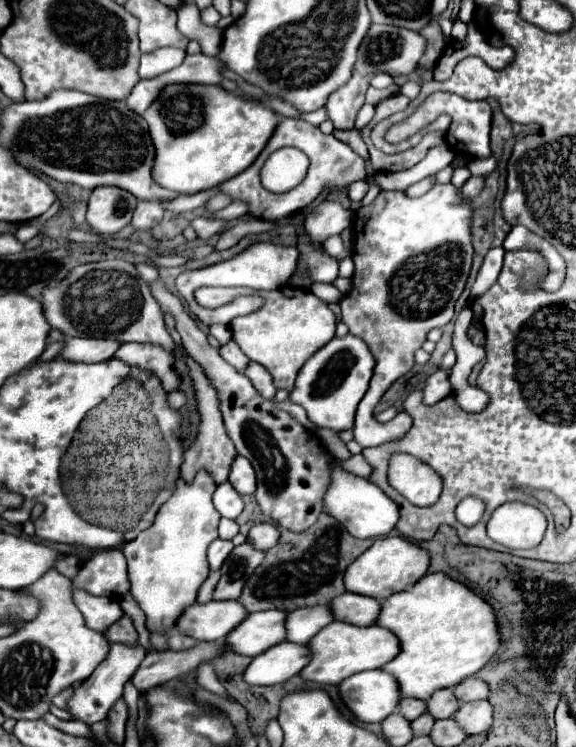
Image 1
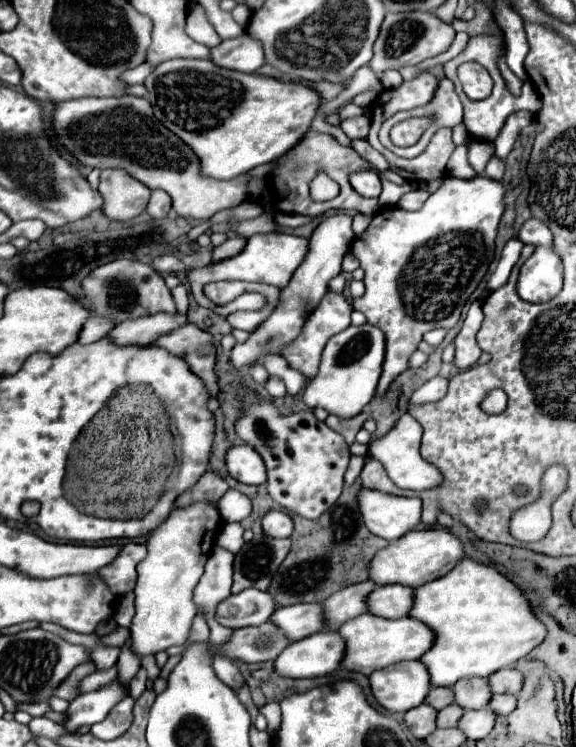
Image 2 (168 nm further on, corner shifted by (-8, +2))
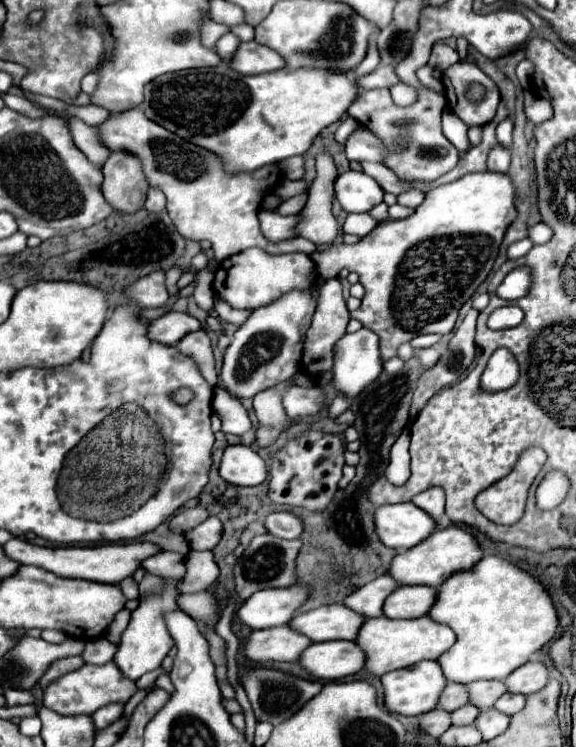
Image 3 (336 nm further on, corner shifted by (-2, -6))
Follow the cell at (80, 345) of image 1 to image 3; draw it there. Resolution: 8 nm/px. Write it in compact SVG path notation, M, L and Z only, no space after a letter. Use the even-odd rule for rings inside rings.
M168 311L166 315L148 323L148 339L160 341L162 345L176 345L184 335L198 329L200 323L192 315Z

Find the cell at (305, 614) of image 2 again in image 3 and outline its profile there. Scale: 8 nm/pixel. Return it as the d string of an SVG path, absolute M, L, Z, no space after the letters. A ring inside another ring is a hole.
M322 605L308 613L298 613L288 623L290 629L306 635L310 641L332 641L332 639L348 639L354 641L358 635L364 617L346 609L344 605Z

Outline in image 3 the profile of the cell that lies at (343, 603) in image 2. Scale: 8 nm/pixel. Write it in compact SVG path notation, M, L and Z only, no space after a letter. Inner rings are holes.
M382 575L366 583L362 589L356 589L354 593L350 593L344 599L344 605L362 617L380 617L382 605L388 593L392 593L394 589L396 589L396 581L388 575Z

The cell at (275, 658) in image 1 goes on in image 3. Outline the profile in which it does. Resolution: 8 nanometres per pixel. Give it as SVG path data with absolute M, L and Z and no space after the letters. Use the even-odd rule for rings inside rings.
M324 641L304 649L298 663L318 681L334 681L358 673L364 667L364 653L354 641Z

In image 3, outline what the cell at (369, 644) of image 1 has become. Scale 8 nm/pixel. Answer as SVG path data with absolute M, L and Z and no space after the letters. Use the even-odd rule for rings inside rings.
M378 617L378 619L366 619L364 625L360 627L360 633L356 637L356 643L366 655L364 669L372 675L384 675L394 669L410 667L418 663L414 657L424 659L438 659L446 649L452 647L456 641L456 635L450 627L440 625L432 621L430 617L420 617L420 619L388 619L388 617Z

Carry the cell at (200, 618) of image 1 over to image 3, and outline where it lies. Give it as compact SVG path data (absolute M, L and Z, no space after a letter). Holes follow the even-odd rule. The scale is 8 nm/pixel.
M300 587L262 589L248 597L236 611L234 621L250 629L268 629L286 625L294 617L296 609L304 603L306 591Z

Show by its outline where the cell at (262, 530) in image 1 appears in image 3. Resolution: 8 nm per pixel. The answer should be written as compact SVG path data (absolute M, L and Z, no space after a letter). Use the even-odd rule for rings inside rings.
M290 511L270 513L264 519L264 527L270 535L280 537L280 539L298 539L302 533L302 521Z

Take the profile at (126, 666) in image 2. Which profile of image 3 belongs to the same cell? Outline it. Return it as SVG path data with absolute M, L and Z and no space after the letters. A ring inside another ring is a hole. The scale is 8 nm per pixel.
M110 703L110 705L104 705L102 709L98 709L92 717L94 717L94 723L96 723L96 731L104 729L106 725L110 725L114 719L118 719L124 711L124 703Z

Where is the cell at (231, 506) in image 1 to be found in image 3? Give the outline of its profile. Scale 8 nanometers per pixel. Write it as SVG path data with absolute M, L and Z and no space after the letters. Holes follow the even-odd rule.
M210 515L204 523L194 527L192 531L186 533L188 543L196 551L206 551L214 549L222 537L222 521L216 515Z

